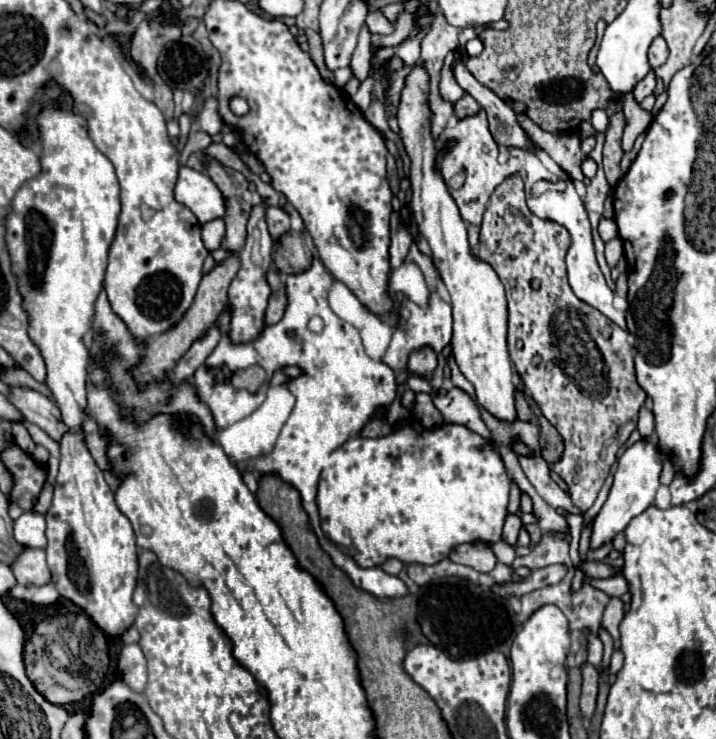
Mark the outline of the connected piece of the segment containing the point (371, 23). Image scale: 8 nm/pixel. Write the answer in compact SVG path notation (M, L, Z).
M374 11L374 13L368 13L366 17L366 25L370 29L370 33L380 33L380 35L388 35L394 31L394 25L380 13L380 11Z

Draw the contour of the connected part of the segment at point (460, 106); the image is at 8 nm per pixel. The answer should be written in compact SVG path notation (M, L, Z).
M464 93L464 97L460 101L454 103L454 115L456 117L468 117L468 115L474 115L478 113L482 107L478 105L478 101L474 101L474 97L470 97L468 93Z

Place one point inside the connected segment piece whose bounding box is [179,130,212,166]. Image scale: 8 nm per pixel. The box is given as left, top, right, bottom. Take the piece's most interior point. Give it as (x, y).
(197, 141)

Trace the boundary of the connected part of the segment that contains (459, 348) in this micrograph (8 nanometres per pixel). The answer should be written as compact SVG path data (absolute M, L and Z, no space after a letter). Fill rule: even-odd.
M414 67L406 79L398 107L400 137L406 153L412 159L412 211L420 233L428 239L434 263L450 293L454 311L452 355L462 375L474 385L476 401L498 421L516 421L516 387L512 383L512 361L506 349L506 297L494 269L480 261L468 245L466 225L458 213L458 205L448 193L442 175L434 169L436 143L430 135L430 109L428 109L428 75L422 67Z

